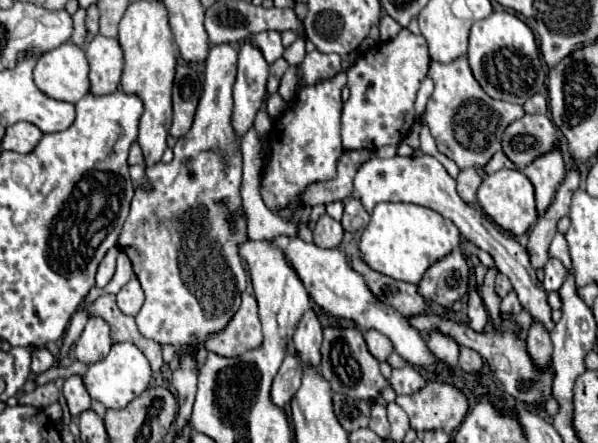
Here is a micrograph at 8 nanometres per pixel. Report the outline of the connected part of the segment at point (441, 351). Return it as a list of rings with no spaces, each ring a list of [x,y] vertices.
[[[432,333],[432,335],[430,335],[430,341],[428,341],[428,349],[430,349],[440,361],[444,361],[444,363],[448,363],[450,367],[456,367],[456,369],[458,369],[460,349],[458,349],[458,345],[456,345],[450,337],[446,337],[446,335],[442,335],[442,333]]]

